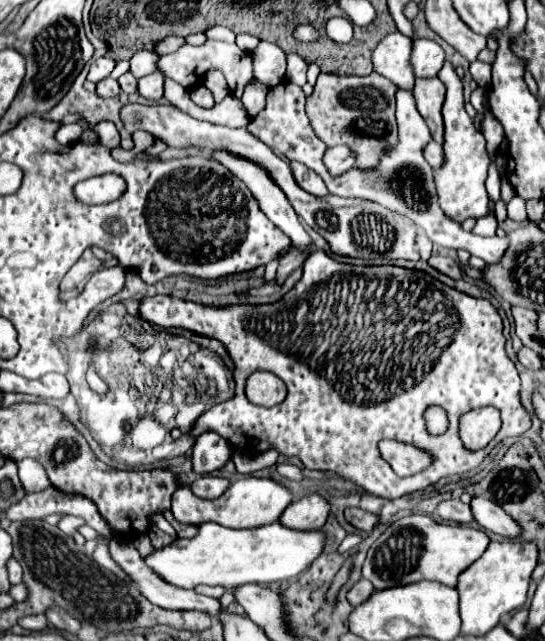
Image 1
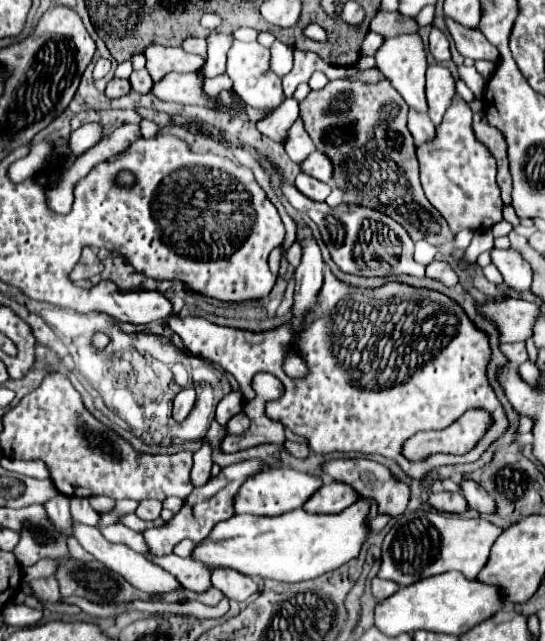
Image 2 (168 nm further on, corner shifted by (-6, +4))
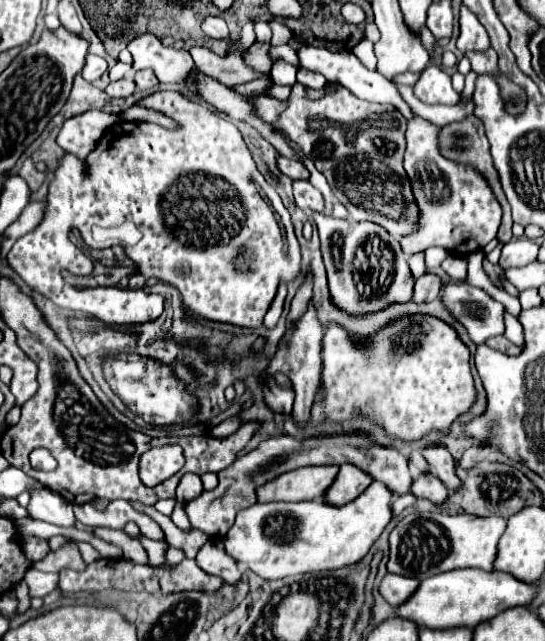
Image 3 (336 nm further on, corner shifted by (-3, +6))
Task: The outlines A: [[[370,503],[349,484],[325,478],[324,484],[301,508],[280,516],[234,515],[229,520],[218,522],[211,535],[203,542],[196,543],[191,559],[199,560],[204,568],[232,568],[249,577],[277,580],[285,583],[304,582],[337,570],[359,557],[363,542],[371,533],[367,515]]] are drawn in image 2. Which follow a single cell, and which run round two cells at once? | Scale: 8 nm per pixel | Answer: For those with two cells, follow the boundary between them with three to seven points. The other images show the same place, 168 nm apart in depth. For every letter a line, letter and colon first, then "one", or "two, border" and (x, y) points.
A: two, border (361, 497), (336, 513), (315, 513), (306, 511), (301, 507)

